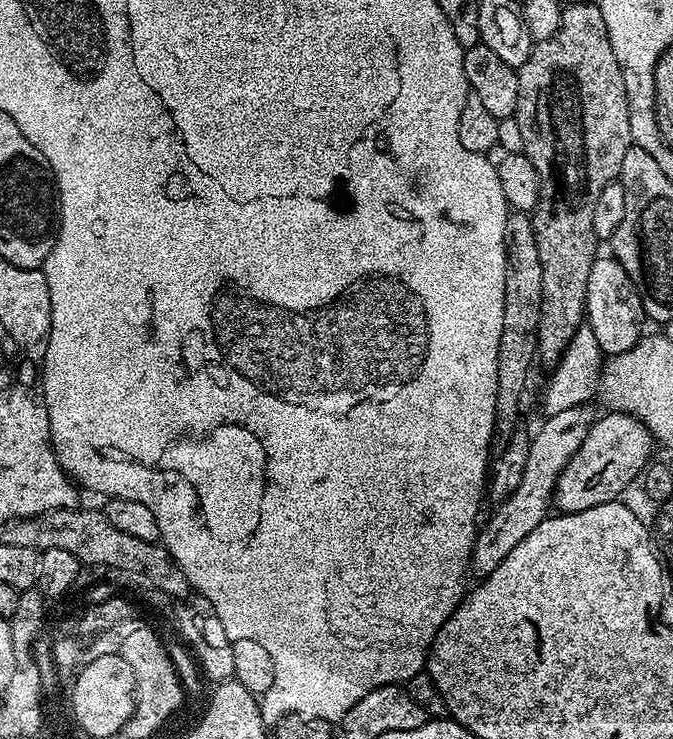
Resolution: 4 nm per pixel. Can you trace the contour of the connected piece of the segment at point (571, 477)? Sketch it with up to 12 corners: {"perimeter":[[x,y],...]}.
{"perimeter":[[593,419],[558,478],[561,513],[623,492],[653,459],[641,420]]}

